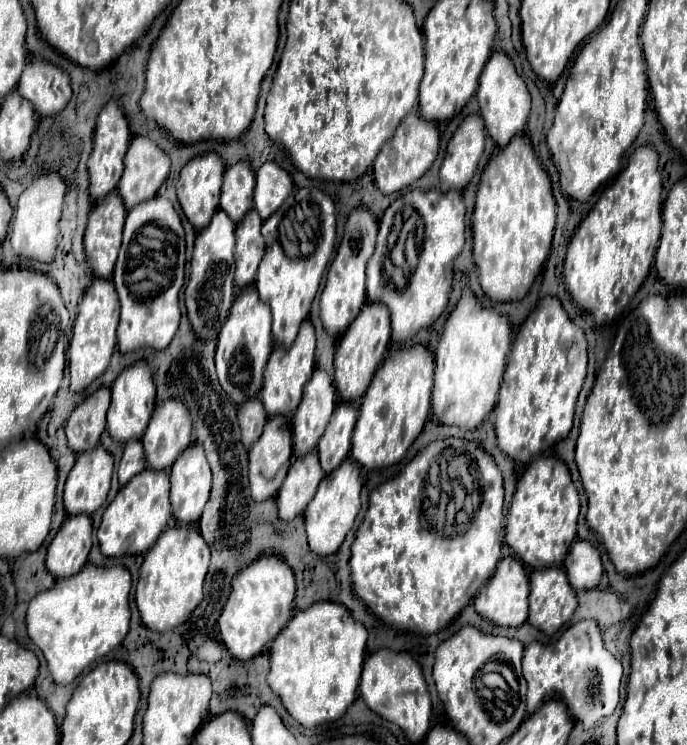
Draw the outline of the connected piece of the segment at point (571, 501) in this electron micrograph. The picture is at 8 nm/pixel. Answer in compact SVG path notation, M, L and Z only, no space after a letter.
M541 455L525 467L517 483L505 525L505 543L533 569L559 565L577 535L579 509L579 493L567 465L555 455Z

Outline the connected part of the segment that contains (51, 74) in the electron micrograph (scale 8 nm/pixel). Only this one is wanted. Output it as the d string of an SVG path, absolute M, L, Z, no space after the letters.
M31 57L19 79L19 93L33 103L39 115L55 115L71 99L71 79L47 59Z

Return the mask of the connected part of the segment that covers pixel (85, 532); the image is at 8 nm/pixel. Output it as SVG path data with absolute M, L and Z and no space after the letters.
M71 515L47 547L47 569L53 577L71 577L85 563L91 551L91 517Z

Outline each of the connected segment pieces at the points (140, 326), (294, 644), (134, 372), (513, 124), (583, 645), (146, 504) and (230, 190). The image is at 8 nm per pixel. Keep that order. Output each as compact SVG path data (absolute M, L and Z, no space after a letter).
M157 195L149 201L135 205L125 217L123 243L113 269L113 283L121 299L121 319L117 327L117 347L121 353L133 351L143 345L153 349L165 349L171 343L173 335L177 333L181 317L179 291L183 285L183 267L185 267L185 231L169 199Z
M319 601L305 611L297 611L289 625L271 643L271 671L267 677L269 687L281 697L289 715L303 727L315 727L327 721L335 721L345 715L347 707L357 697L357 685L361 677L361 667L365 661L367 629L363 623L355 621L347 607L341 603Z
M145 359L135 361L125 367L111 385L111 407L107 411L107 429L113 439L125 443L127 439L141 439L143 431L155 409L155 385L149 373L149 363Z
M505 51L491 53L487 65L483 67L481 79L479 79L477 99L479 99L479 109L481 109L485 127L499 147L505 147L511 141L511 137L523 133L527 117L529 117L529 109L531 109L531 97L529 97L529 91L523 79L517 75L513 61L509 59Z
M579 621L563 631L555 645L533 641L523 653L523 675L527 679L527 711L533 713L543 699L563 697L571 715L583 725L593 727L611 715L619 703L619 683L623 677L621 661L615 659L601 641L601 633L593 621Z
M143 469L139 475L135 475L135 479L131 479L131 483L119 489L115 499L105 509L97 531L97 539L103 555L107 557L137 555L137 553L147 553L153 547L163 527L167 527L171 521L169 485L171 483L167 471Z
M239 161L225 169L221 189L221 209L237 223L253 207L255 173L249 161Z

